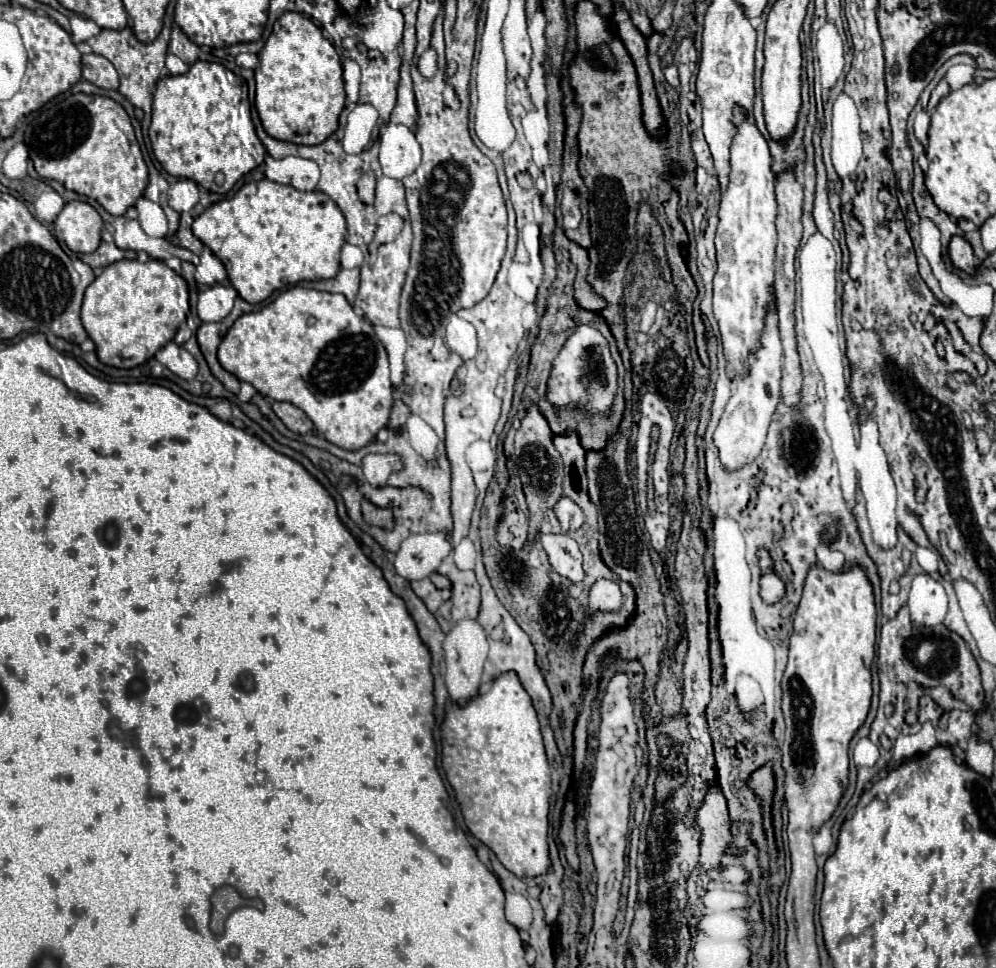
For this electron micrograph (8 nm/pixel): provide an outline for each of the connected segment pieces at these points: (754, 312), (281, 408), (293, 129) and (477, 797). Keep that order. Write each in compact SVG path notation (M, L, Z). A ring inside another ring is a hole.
M741 106L733 108L733 126L737 134L731 146L731 172L729 186L721 192L719 226L715 236L717 248L717 274L713 278L713 312L719 322L721 340L727 356L729 378L743 374L743 356L757 348L763 328L767 302L773 300L773 260L775 260L775 172L771 170L773 158L765 136L759 132L753 118Z
M271 402L271 408L291 432L305 434L305 432L313 430L311 418L303 410L299 410L297 406L293 406L291 402Z
M285 12L275 22L271 36L267 38L263 50L259 52L259 60L261 64L254 70L256 82L254 105L269 136L293 144L321 144L327 136L331 136L337 130L337 120L345 106L341 58L335 46L323 36L319 26L315 26L309 18L305 18L299 12Z
M515 672L501 674L491 682L485 694L479 694L465 706L449 704L447 718L441 726L443 736L443 770L453 786L469 832L491 848L497 860L517 878L535 878L549 870L549 794L551 770L545 758L539 720L529 694L519 684Z

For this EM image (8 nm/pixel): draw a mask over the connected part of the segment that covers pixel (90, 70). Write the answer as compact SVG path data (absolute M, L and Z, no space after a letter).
M83 54L83 78L89 80L91 84L99 86L99 88L107 88L107 90L115 90L119 88L119 76L117 70L113 68L113 64L99 56L99 54Z

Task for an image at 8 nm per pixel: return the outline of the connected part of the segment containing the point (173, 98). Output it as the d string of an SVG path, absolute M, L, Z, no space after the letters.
M199 60L185 74L167 76L157 82L149 138L155 158L161 162L163 170L177 178L189 178L217 194L229 192L235 186L235 182L253 168L257 168L267 154L265 146L261 144L253 128L247 82L217 62Z

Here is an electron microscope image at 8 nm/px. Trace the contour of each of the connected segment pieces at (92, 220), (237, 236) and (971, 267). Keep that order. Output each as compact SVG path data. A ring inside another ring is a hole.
M81 200L67 202L55 220L55 236L73 252L93 252L101 244L103 220L97 210Z
M267 178L247 182L231 200L211 204L195 218L191 228L225 264L233 288L249 304L267 300L287 284L335 278L339 250L347 236L345 216L327 194L299 192Z
M953 236L949 242L949 258L953 262L955 268L967 272L967 274L975 274L975 256L973 250L969 246L969 242L965 242L959 236Z

